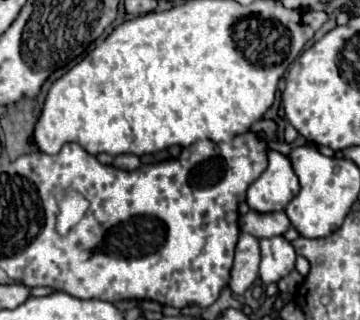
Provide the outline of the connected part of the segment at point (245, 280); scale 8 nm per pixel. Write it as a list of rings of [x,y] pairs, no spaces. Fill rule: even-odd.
[[[240,233],[232,265],[232,279],[230,279],[232,293],[242,295],[254,283],[254,279],[258,277],[258,265],[260,265],[258,239],[254,235]]]

